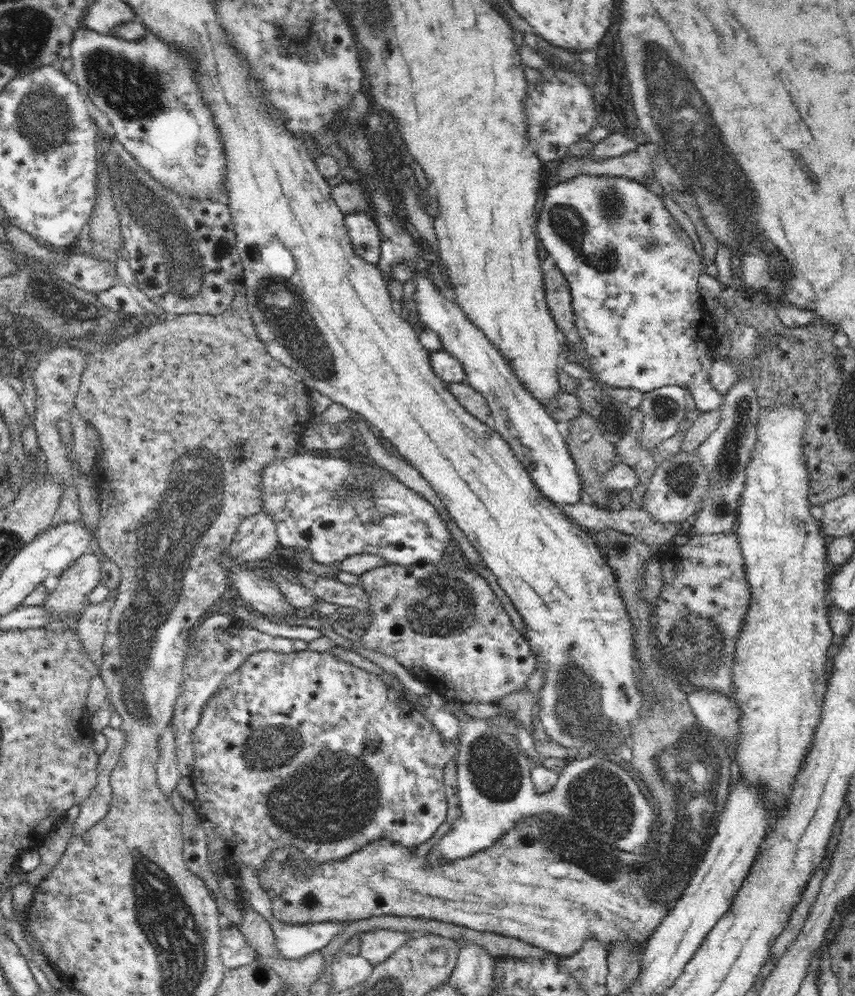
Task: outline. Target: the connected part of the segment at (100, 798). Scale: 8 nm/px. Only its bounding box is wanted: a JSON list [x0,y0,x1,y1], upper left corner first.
[74,726,124,834]

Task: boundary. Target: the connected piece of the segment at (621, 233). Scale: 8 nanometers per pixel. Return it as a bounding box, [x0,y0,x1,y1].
[536,174,722,414]

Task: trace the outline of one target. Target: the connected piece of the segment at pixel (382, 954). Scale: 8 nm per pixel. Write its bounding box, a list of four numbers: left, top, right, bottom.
[360,930,406,966]

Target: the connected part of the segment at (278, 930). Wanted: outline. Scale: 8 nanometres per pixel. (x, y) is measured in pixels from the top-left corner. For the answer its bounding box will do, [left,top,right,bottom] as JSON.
[236,868,352,960]

